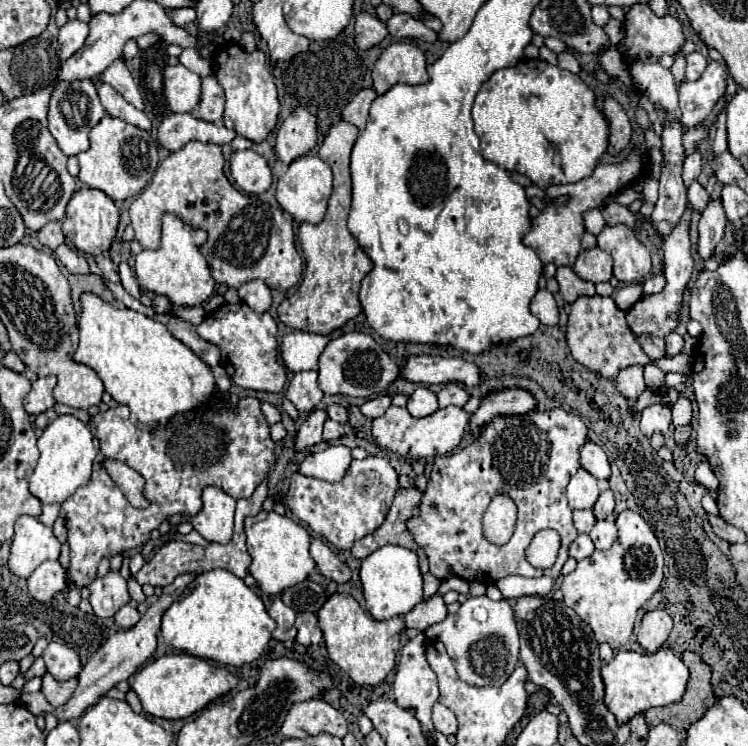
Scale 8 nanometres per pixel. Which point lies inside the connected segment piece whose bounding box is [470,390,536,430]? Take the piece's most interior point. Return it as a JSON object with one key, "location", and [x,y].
{"location":[507,402]}

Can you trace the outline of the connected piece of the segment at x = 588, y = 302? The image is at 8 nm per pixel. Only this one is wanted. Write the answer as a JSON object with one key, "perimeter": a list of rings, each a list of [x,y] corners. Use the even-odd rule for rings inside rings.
{"perimeter":[[[580,296],[570,306],[568,316],[568,328],[566,328],[566,342],[570,346],[572,356],[586,366],[588,370],[614,380],[616,374],[622,368],[628,368],[632,364],[646,366],[650,358],[642,352],[640,344],[636,342],[632,330],[628,330],[624,312],[614,304],[612,298],[602,296]]]}

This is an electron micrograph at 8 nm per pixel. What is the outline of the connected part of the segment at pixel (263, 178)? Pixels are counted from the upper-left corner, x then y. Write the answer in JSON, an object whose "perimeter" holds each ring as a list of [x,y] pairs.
{"perimeter":[[[234,150],[230,154],[230,176],[246,194],[262,194],[272,184],[268,162],[254,150]]]}

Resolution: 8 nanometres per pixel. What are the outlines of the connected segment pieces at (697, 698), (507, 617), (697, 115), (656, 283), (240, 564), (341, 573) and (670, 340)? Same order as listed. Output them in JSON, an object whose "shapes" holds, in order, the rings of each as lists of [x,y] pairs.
{"shapes":[[[[684,652],[682,662],[690,670],[688,686],[682,700],[670,706],[646,710],[644,716],[648,726],[658,726],[660,722],[666,722],[676,730],[688,730],[690,724],[700,720],[704,712],[716,702],[710,686],[710,668],[700,660],[700,656],[694,652]]],[[[488,596],[468,598],[456,614],[426,630],[428,638],[436,638],[446,646],[458,676],[470,686],[502,686],[518,666],[518,626],[516,614],[508,600],[494,602]]],[[[710,62],[704,74],[696,82],[682,82],[680,86],[680,110],[682,124],[686,128],[694,128],[706,120],[716,102],[724,96],[726,68]]],[[[652,276],[652,278],[644,280],[644,284],[642,284],[642,296],[652,296],[652,294],[662,292],[664,284],[666,284],[664,276]]],[[[264,480],[250,498],[237,500],[234,516],[235,532],[228,544],[210,544],[208,548],[202,548],[202,546],[196,546],[196,544],[170,540],[134,576],[136,582],[138,584],[150,584],[150,586],[168,586],[168,584],[174,582],[174,578],[178,574],[186,574],[186,572],[198,572],[200,574],[200,572],[208,572],[208,570],[214,570],[214,568],[224,568],[224,570],[230,570],[232,574],[236,574],[238,578],[244,578],[248,574],[248,566],[250,566],[250,556],[246,552],[244,518],[252,516],[252,514],[258,514],[262,510],[262,502],[264,502],[266,496],[268,496],[268,480]]],[[[314,538],[310,544],[310,556],[316,562],[316,568],[322,576],[334,580],[334,582],[348,582],[350,580],[350,568],[336,558],[336,554],[328,548],[326,542],[320,538]]],[[[676,332],[668,334],[668,338],[664,338],[664,342],[666,342],[666,356],[668,356],[668,358],[680,354],[680,350],[682,350],[682,346],[684,346],[684,338],[678,336]]]]}

